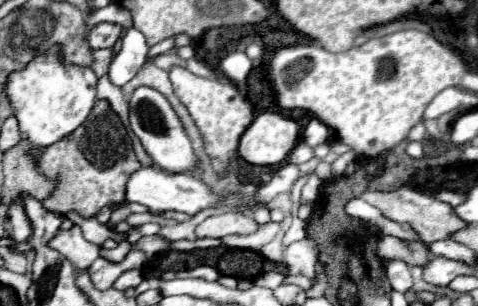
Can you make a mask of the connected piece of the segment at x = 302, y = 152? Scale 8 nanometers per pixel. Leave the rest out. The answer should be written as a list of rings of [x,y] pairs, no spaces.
[[[299,143],[291,155],[289,155],[289,163],[305,163],[313,157],[313,149],[307,145],[307,143]]]

